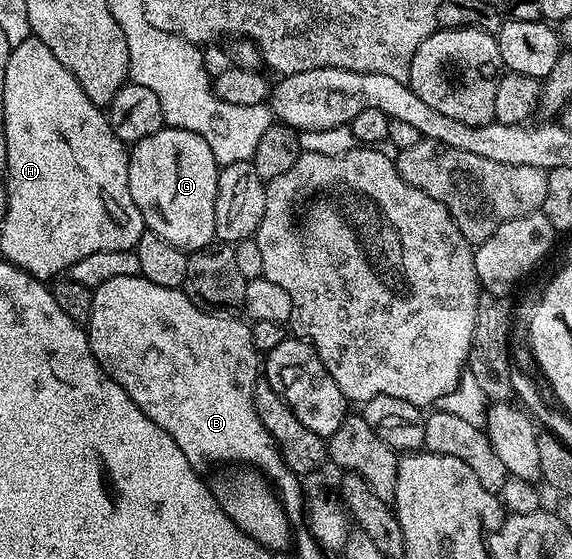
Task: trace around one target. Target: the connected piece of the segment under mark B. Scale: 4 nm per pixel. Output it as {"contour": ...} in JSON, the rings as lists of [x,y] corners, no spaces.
{"contour":[[[140,273],[132,277],[112,277],[112,281],[104,281],[104,285],[93,288],[93,292],[92,313],[84,325],[84,330],[90,338],[92,353],[98,358],[100,366],[110,374],[112,381],[116,381],[116,385],[120,385],[120,389],[124,389],[124,393],[128,393],[128,397],[132,397],[132,401],[136,401],[138,408],[152,421],[156,421],[156,425],[160,425],[160,429],[164,429],[164,433],[168,433],[168,437],[172,437],[172,441],[176,441],[176,445],[180,445],[180,453],[184,453],[184,457],[188,457],[188,461],[194,468],[214,467],[217,463],[249,465],[266,479],[282,483],[282,491],[286,491],[286,503],[290,503],[290,511],[294,511],[294,515],[298,515],[298,492],[304,489],[303,480],[284,465],[282,454],[279,453],[268,429],[264,429],[264,421],[260,421],[254,408],[254,386],[260,378],[260,353],[252,345],[250,323],[241,318],[239,318],[240,320],[230,319],[234,317],[226,313],[215,313],[213,310],[203,309],[189,299],[185,290],[156,285]]]}

